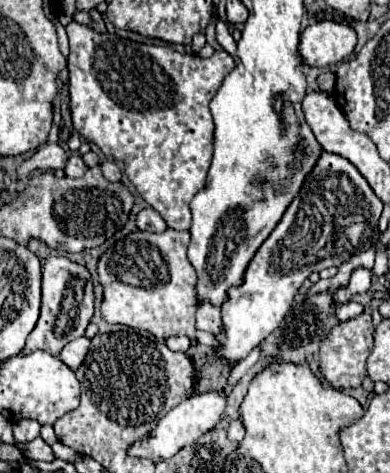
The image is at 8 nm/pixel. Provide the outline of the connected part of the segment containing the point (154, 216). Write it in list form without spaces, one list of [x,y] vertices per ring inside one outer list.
[[[144,208],[136,216],[136,226],[138,230],[148,230],[148,232],[162,232],[166,230],[166,222],[154,208]]]

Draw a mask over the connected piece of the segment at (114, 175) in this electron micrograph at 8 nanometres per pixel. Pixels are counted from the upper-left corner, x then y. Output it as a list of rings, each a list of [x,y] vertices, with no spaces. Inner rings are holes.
[[[106,160],[106,162],[102,162],[100,164],[102,166],[102,174],[104,174],[104,178],[106,180],[110,180],[110,182],[120,182],[120,168],[116,166],[116,162],[112,162],[112,160]]]

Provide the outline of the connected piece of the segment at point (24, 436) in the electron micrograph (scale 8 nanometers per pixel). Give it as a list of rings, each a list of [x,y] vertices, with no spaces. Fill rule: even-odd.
[[[22,420],[22,422],[14,422],[12,430],[14,430],[14,438],[18,442],[30,442],[34,438],[40,436],[40,424],[34,420]]]

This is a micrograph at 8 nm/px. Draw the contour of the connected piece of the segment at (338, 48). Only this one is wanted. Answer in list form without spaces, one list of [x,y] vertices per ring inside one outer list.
[[[324,20],[302,30],[298,54],[304,64],[326,68],[352,54],[356,46],[356,32],[340,22]]]

